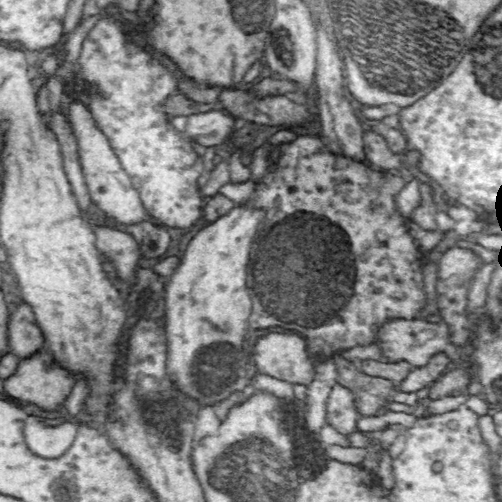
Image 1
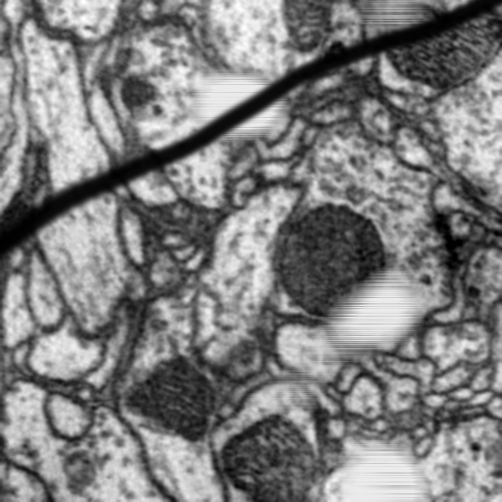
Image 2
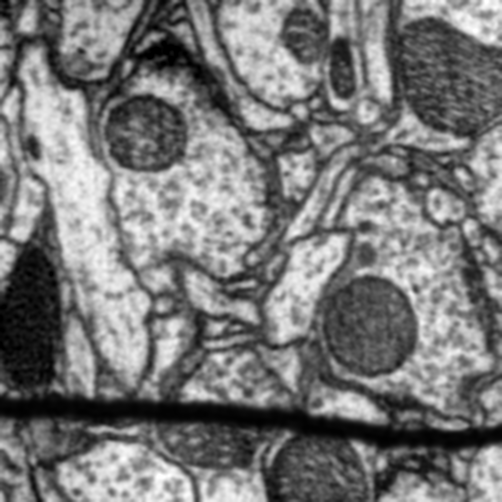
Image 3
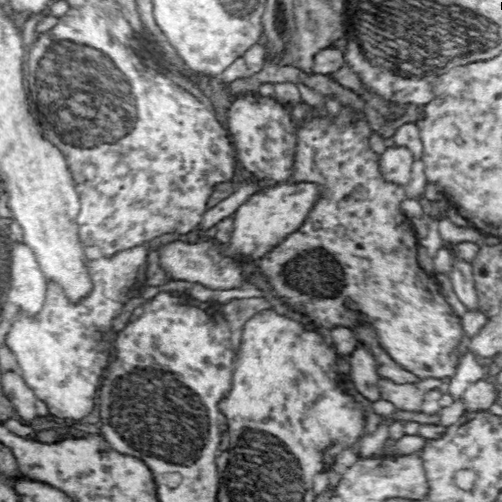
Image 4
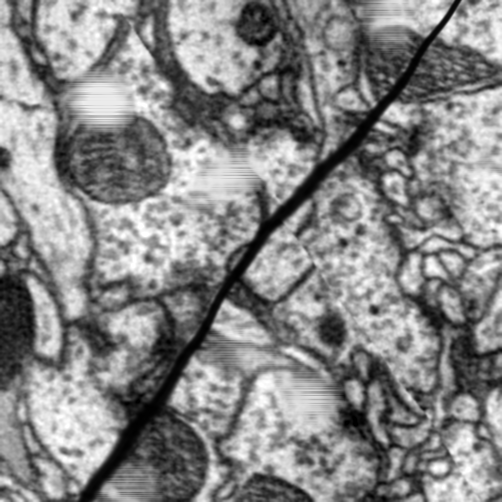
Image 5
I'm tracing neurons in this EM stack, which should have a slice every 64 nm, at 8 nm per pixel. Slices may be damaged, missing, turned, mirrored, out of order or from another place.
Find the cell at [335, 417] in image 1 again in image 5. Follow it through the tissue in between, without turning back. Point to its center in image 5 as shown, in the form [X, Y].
[374, 415]

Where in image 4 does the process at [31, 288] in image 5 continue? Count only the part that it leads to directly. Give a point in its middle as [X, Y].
[28, 283]

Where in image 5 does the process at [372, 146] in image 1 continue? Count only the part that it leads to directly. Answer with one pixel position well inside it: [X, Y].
[394, 186]

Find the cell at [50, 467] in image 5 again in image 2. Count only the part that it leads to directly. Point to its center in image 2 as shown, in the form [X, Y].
[18, 324]

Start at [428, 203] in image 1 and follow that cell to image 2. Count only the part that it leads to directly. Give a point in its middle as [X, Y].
[458, 229]

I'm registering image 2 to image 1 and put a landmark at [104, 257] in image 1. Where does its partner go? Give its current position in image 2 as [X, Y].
[130, 232]

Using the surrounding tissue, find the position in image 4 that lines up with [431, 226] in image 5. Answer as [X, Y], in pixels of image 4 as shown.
[436, 209]

